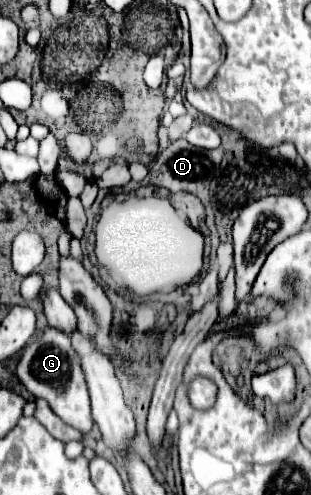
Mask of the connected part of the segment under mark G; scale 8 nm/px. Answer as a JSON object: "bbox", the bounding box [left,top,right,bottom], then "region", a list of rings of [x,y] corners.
{"bbox":[16,326,92,432],"region":[[[46,326],[46,330],[40,336],[40,342],[30,342],[24,348],[16,364],[16,376],[28,392],[32,392],[36,398],[46,400],[60,420],[64,420],[80,432],[88,432],[92,428],[86,380],[78,356],[72,350],[68,334],[62,334],[62,330],[54,330],[54,326]]]}

